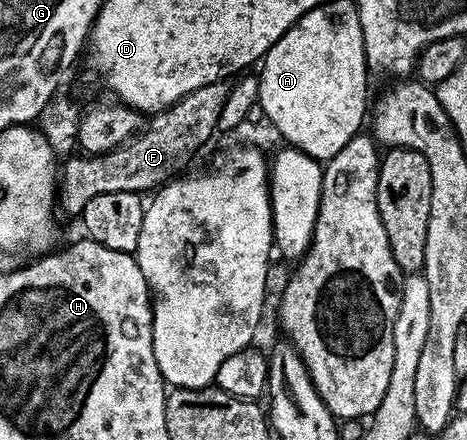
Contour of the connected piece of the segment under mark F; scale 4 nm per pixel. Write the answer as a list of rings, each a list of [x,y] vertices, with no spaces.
[[[226,81],[204,85],[200,89],[188,93],[170,107],[151,114],[142,130],[116,150],[103,155],[78,153],[75,159],[68,160],[66,164],[63,162],[56,188],[56,199],[61,210],[63,207],[68,214],[78,217],[81,216],[84,205],[88,205],[88,201],[92,201],[92,197],[100,197],[100,193],[128,193],[129,191],[150,193],[171,182],[179,174],[178,166],[188,162],[190,155],[196,154],[213,135],[216,135],[220,121],[220,109],[224,109],[224,101],[228,101],[229,92],[230,83]]]

